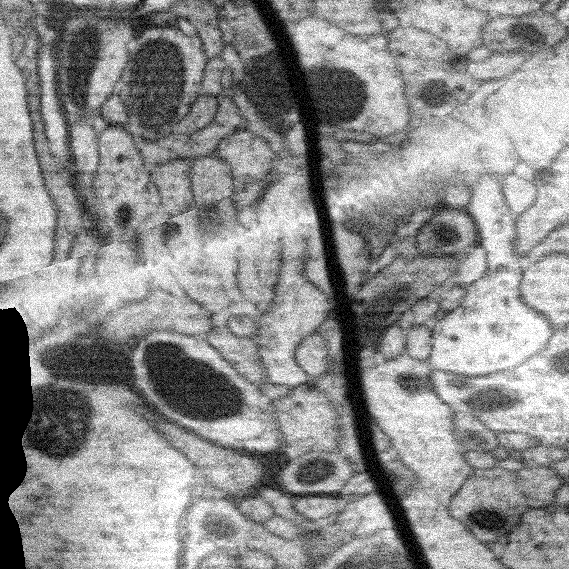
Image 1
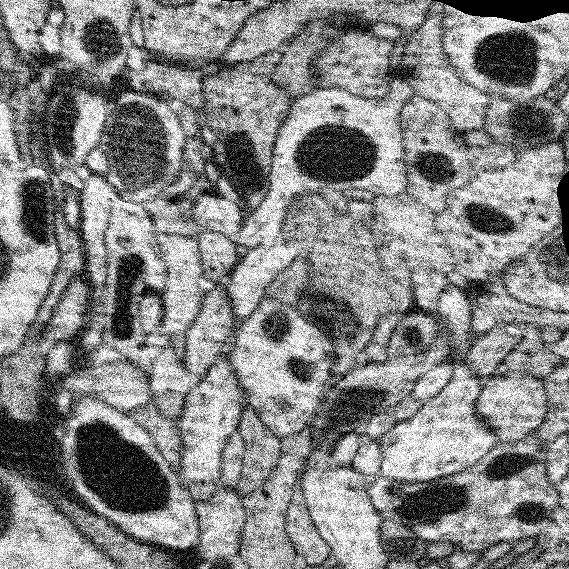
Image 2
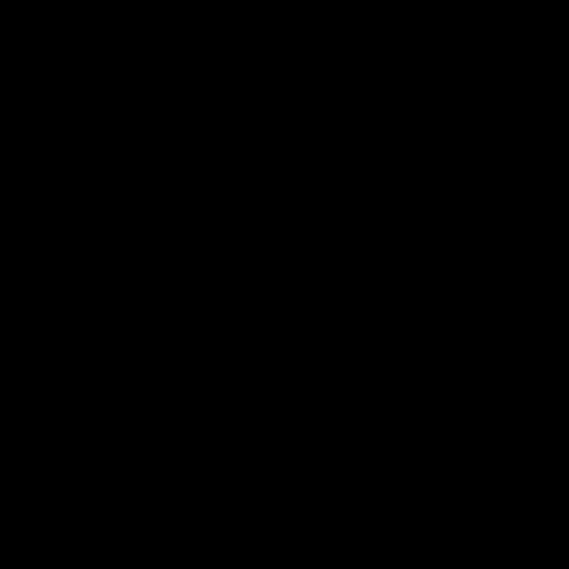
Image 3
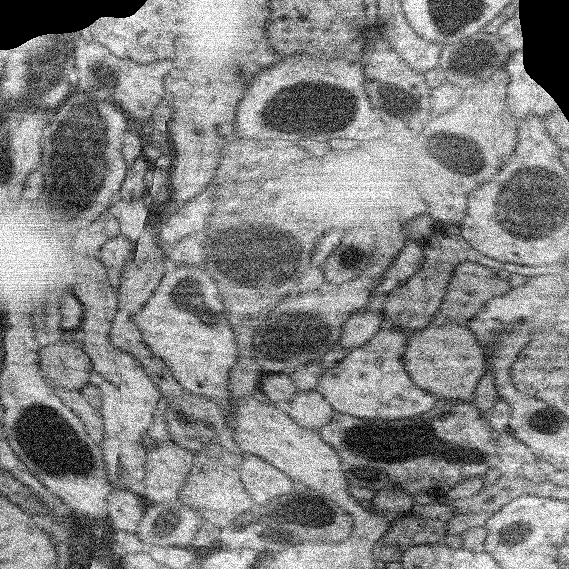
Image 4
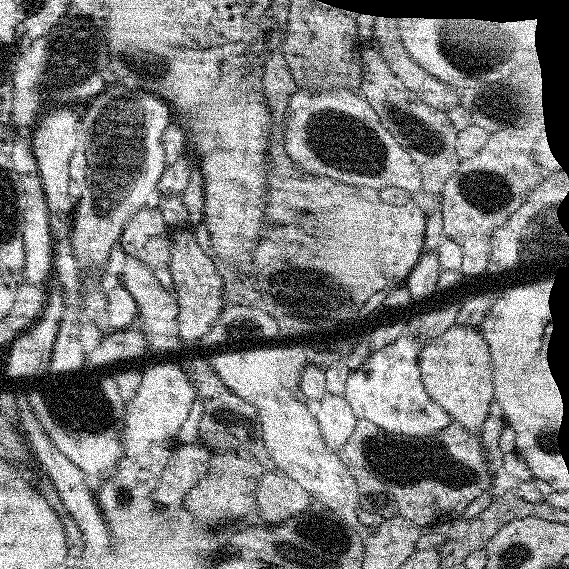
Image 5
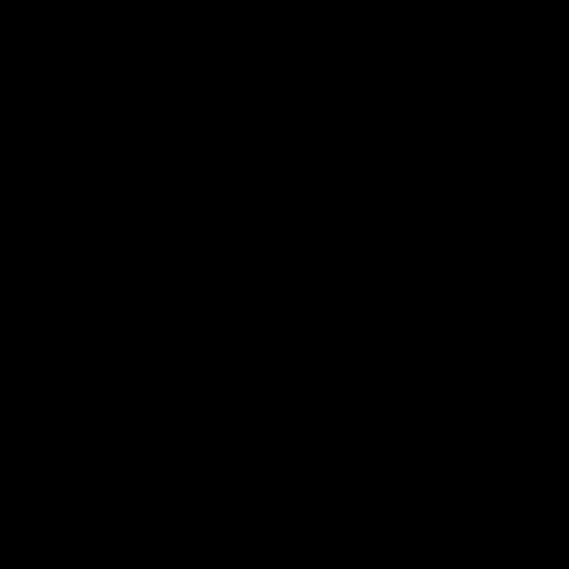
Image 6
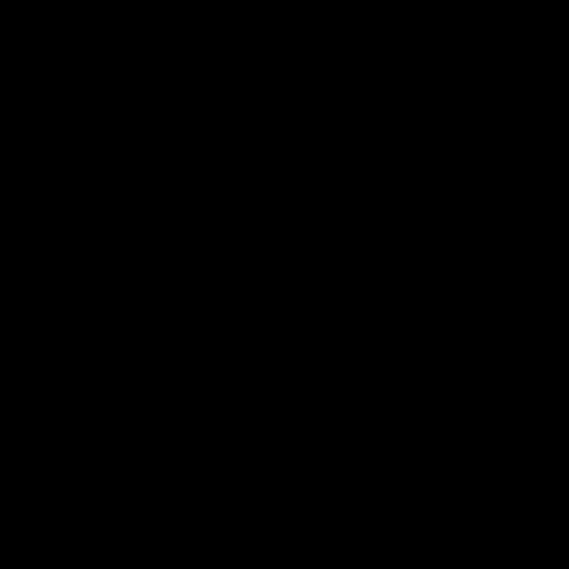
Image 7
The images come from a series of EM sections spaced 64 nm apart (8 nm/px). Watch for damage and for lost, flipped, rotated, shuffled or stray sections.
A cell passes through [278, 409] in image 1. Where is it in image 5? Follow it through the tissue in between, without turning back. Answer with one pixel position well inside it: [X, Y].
[188, 466]

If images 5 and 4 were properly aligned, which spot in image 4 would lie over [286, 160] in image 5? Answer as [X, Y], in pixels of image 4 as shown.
[239, 128]

